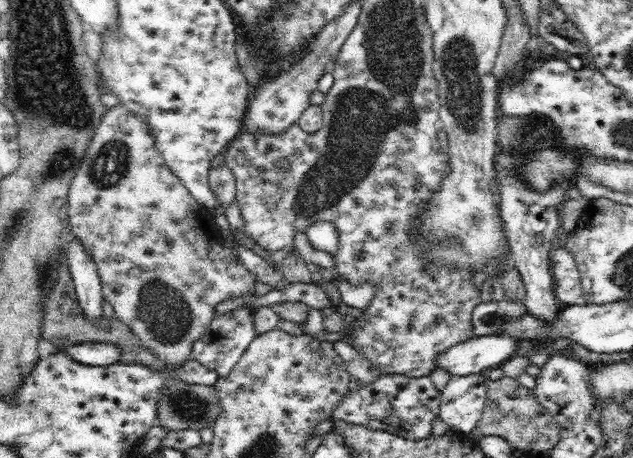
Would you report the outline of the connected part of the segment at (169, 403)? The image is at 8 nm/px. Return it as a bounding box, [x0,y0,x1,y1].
[156,377,221,431]

